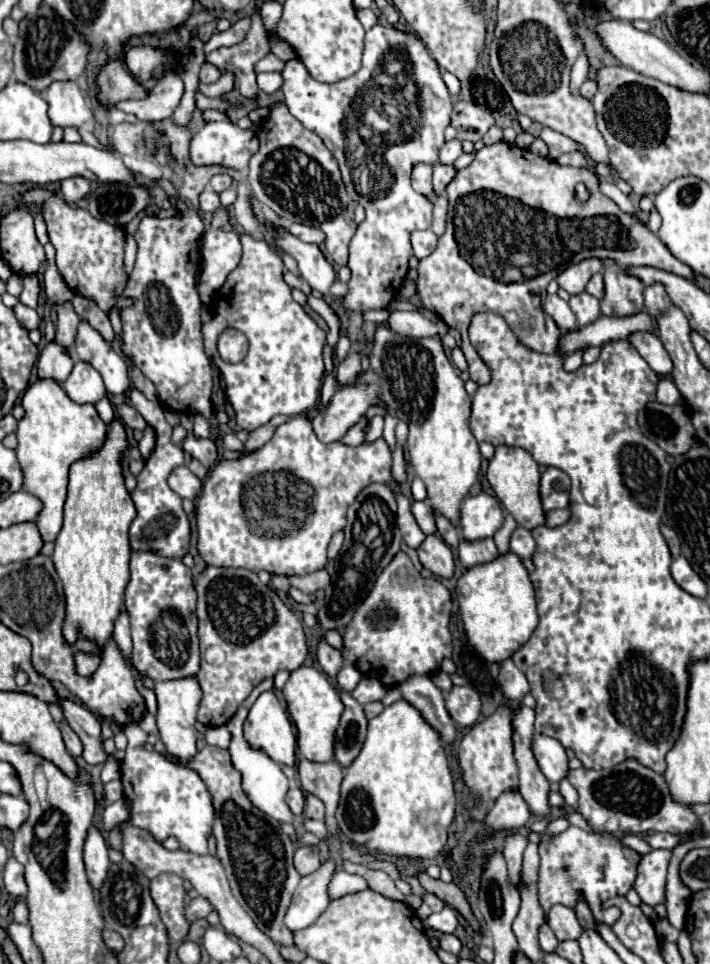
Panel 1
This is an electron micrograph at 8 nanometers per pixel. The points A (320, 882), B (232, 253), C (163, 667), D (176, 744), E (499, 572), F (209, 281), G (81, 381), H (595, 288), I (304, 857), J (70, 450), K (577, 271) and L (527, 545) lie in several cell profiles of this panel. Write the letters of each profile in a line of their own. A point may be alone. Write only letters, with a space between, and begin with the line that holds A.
A
B F
C
D
E
G
H
I
J
K
L

